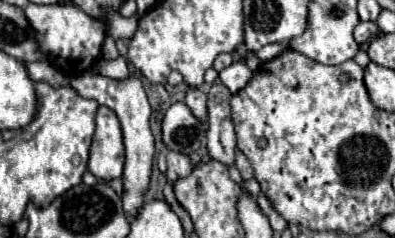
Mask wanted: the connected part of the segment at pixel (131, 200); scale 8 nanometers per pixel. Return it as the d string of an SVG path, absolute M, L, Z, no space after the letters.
M88 71L71 77L70 85L72 89L76 89L76 93L80 97L94 99L94 101L110 107L122 123L124 147L126 147L126 163L124 163L124 191L126 191L126 195L122 197L122 203L124 203L124 213L128 217L132 217L144 201L144 191L148 189L148 183L150 183L150 171L152 171L152 159L154 159L154 137L150 131L152 109L150 109L144 85L142 85L140 77L136 77L136 75L116 81L116 79L94 75Z

